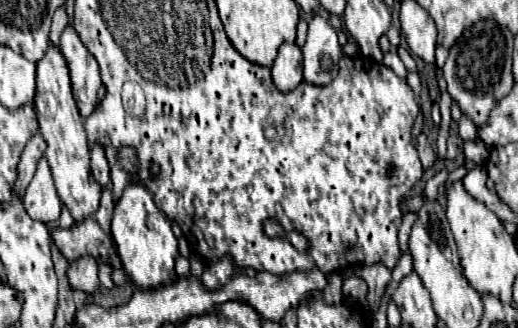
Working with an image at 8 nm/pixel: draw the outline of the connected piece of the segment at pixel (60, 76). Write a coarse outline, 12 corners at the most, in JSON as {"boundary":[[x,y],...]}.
{"boundary":[[49,41],[35,113],[57,193],[75,221],[101,187],[67,61]]}

